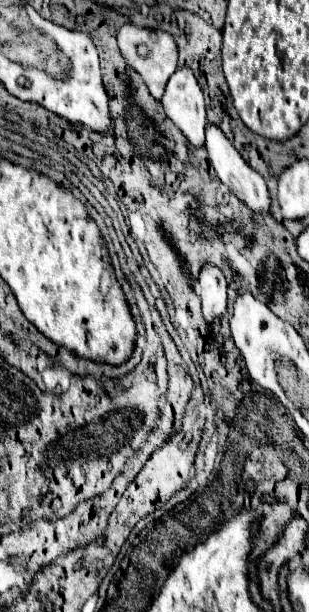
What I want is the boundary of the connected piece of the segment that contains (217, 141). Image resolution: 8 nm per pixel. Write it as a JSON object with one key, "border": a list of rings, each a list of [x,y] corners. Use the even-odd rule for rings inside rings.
{"border":[[[208,125],[208,127],[206,127],[206,149],[208,149],[212,167],[216,169],[220,181],[222,181],[248,209],[252,209],[254,213],[260,213],[260,215],[270,215],[270,193],[268,193],[268,187],[266,187],[264,177],[262,177],[260,173],[256,173],[256,171],[240,157],[240,153],[234,149],[234,145],[226,139],[226,135],[224,135],[216,125]]]}

